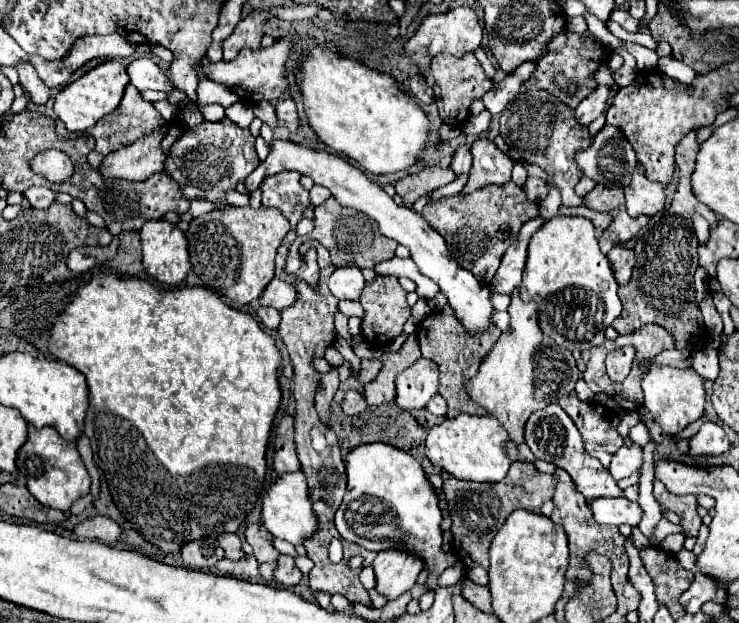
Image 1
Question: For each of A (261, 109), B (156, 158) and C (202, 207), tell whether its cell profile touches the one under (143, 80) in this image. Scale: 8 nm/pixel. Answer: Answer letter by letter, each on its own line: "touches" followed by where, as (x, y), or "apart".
A: apart
B: apart
C: apart

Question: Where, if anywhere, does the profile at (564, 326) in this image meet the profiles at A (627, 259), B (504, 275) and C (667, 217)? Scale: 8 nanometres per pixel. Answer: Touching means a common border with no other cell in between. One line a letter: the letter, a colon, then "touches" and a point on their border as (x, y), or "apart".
A: touches (612, 270)
B: touches (526, 252)
C: touches (620, 303)

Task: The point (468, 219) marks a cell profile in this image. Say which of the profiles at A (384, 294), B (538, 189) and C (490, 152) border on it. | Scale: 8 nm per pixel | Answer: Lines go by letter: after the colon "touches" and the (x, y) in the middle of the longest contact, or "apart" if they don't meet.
A: apart
B: touches (527, 195)
C: touches (484, 186)

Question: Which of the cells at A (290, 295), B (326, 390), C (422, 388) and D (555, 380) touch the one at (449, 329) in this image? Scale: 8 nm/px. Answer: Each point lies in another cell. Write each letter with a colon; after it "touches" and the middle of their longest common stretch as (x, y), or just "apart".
A: apart
B: apart
C: touches (437, 368)
D: touches (475, 374)

